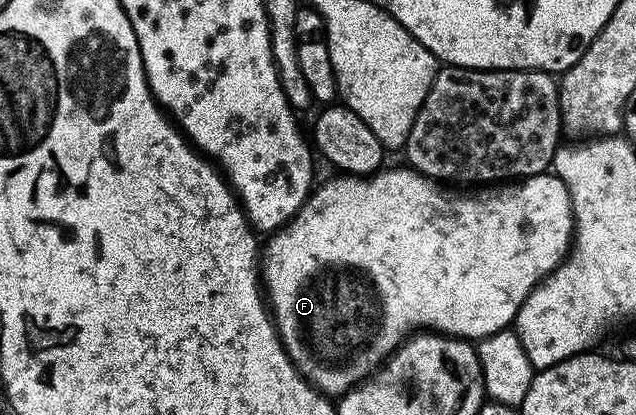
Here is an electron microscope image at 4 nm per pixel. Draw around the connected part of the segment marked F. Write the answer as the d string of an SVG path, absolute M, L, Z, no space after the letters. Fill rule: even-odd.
M401 165L401 167L392 167L387 169L381 169L371 175L350 175L347 173L337 174L337 179L328 179L324 184L317 186L315 190L309 194L306 202L302 205L300 212L293 217L290 222L279 231L275 232L271 236L272 239L266 243L266 250L262 255L262 283L266 288L266 299L270 304L270 314L276 324L276 331L280 335L280 343L284 347L284 352L290 357L290 361L295 365L296 370L316 388L317 391L321 391L323 395L329 397L339 397L344 394L345 391L352 390L358 383L364 382L365 379L371 376L372 372L377 370L383 364L384 360L404 342L413 333L420 333L427 329L432 333L439 333L441 335L450 335L457 339L463 339L465 341L479 341L485 339L488 335L493 335L499 331L505 330L515 320L518 309L526 301L526 297L536 284L542 282L550 272L556 270L561 263L564 262L569 250L570 244L574 238L574 220L572 217L572 202L570 201L570 193L566 189L566 185L561 181L554 173L545 173L543 175L530 175L527 179L517 182L515 185L484 185L476 191L473 195L455 195L452 191L443 191L441 184L437 180L429 179L428 176L420 174L419 171L413 171L411 167L407 165Z

